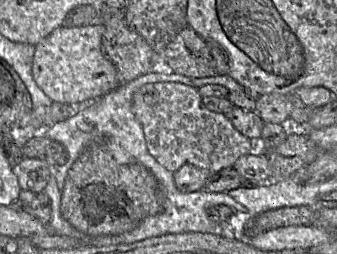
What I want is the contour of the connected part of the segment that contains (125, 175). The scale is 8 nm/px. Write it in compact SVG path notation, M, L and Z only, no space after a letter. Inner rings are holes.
M89 145L69 169L61 190L62 217L84 235L110 236L133 230L164 207L164 186L140 164L123 164L104 145Z

